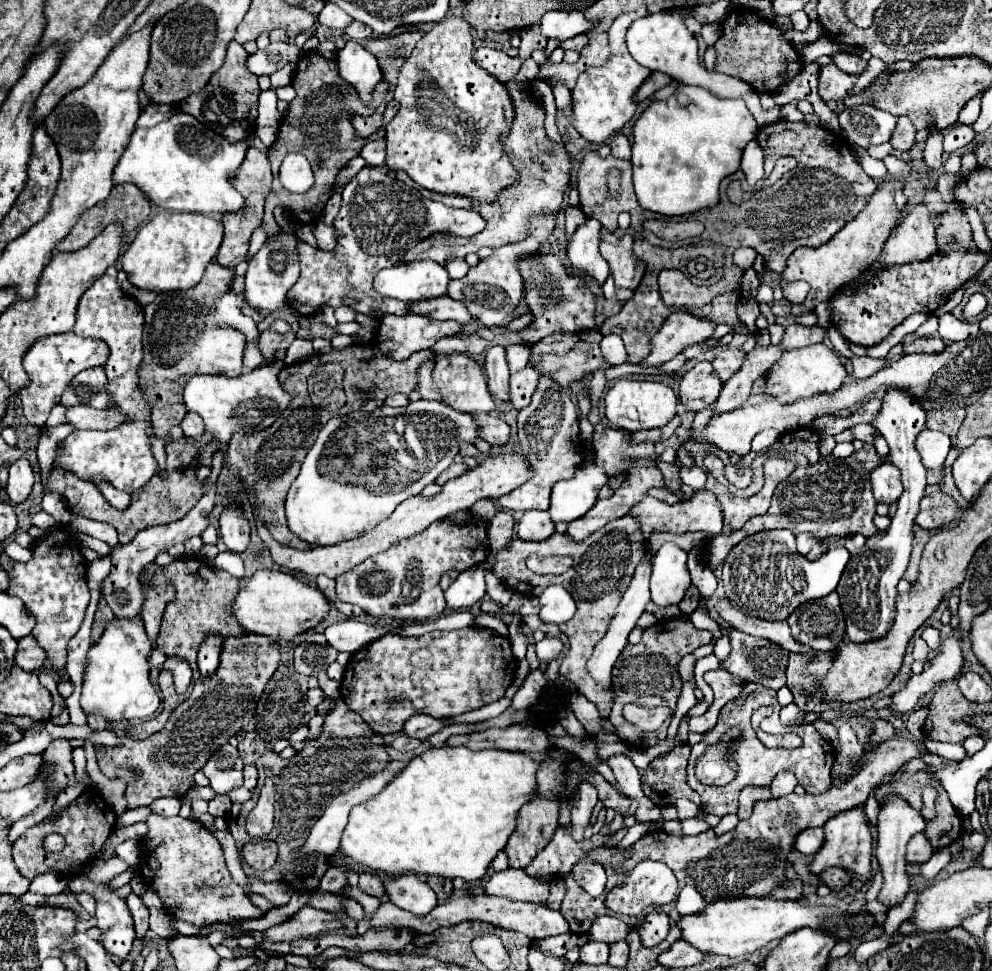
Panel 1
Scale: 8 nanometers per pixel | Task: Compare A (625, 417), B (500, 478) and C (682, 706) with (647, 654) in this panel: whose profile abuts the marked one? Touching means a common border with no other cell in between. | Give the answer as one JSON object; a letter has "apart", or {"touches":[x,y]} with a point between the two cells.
{"A":"apart","B":"apart","C":{"touches":[678,696]}}

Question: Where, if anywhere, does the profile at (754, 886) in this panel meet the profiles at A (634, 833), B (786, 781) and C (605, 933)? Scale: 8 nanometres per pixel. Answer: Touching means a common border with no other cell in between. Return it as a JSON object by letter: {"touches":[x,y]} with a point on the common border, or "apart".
{"A":{"touches":[633,842]},"B":{"touches":[782,795]},"C":{"touches":[598,917]}}

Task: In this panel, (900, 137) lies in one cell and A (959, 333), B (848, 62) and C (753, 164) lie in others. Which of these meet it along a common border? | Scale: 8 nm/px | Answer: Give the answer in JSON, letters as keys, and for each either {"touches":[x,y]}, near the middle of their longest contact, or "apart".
{"A":"apart","B":"apart","C":"apart"}

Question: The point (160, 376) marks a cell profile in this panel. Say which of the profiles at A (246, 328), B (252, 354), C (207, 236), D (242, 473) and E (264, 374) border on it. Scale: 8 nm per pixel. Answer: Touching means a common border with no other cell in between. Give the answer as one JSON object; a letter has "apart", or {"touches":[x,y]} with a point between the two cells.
{"A":{"touches":[225,327]},"B":{"touches":[242,357]},"C":{"touches":[188,287]},"D":"apart","E":{"touches":[209,374]}}

